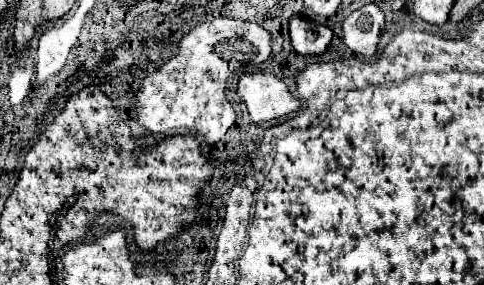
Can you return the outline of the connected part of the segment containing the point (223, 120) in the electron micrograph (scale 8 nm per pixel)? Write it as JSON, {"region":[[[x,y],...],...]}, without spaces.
{"region":[[[218,17],[198,25],[180,41],[178,53],[158,73],[144,79],[136,93],[138,123],[146,133],[170,133],[184,127],[206,135],[208,143],[218,143],[236,119],[224,95],[226,79],[242,63],[262,63],[268,55],[272,55],[272,33],[256,23]]]}

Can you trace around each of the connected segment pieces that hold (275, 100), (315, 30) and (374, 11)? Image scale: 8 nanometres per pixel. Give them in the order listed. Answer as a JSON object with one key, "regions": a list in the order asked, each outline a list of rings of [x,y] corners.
{"regions":[[[[270,71],[242,75],[238,83],[238,95],[244,99],[254,123],[288,117],[302,109],[302,101],[296,99],[288,91],[286,83]]],[[[294,15],[290,19],[290,39],[298,55],[324,55],[334,33],[318,23],[312,23],[306,17]]],[[[376,5],[356,9],[344,21],[344,43],[358,55],[374,57],[384,29],[384,13]]]]}

